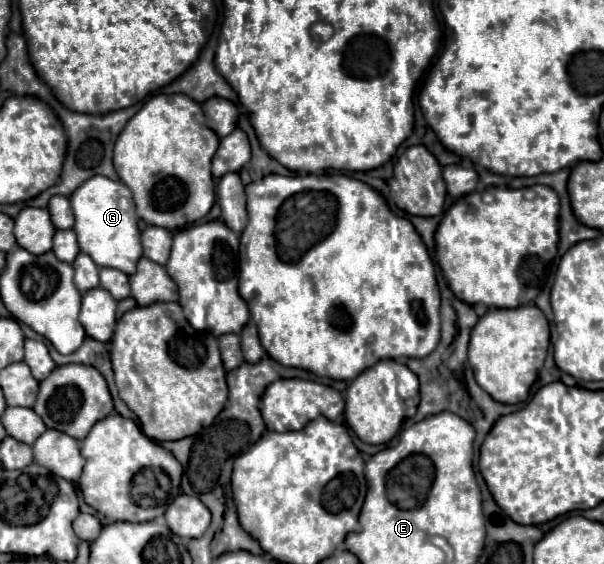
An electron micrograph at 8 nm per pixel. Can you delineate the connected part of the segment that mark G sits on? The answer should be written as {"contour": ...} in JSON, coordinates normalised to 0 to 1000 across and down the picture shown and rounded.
{"contour":[[[172,310],[142,317],[119,346],[116,363],[123,374],[123,413],[129,420],[132,445],[149,452],[162,473],[185,473],[209,488],[225,480],[225,466],[235,456],[228,381],[215,335],[202,321],[185,321]]]}

